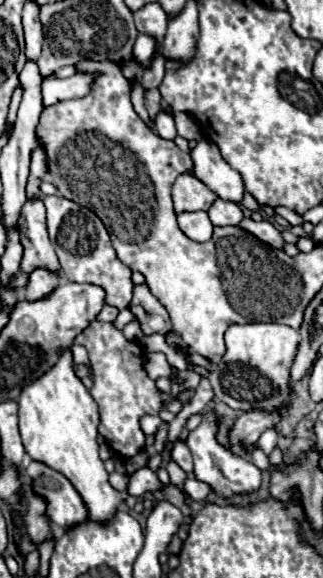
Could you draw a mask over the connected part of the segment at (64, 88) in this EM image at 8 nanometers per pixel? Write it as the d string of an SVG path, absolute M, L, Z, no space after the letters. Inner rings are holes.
M83 71L67 79L51 77L49 81L43 81L43 103L49 107L65 99L81 99L91 91L95 79L97 73L83 73Z

